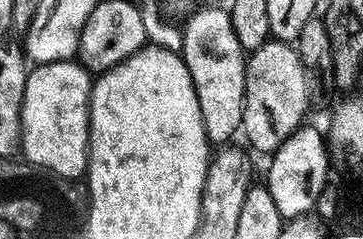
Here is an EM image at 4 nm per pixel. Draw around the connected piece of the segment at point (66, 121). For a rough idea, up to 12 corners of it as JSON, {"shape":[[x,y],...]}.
{"shape":[[70,59],[28,70],[21,155],[83,167],[92,72]]}

